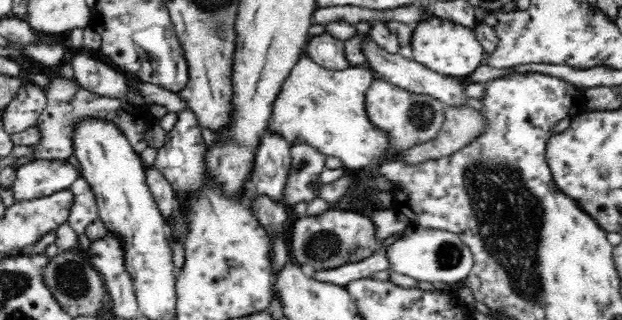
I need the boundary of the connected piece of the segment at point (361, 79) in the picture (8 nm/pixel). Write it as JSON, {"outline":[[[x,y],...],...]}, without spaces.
{"outline":[[[305,54],[295,61],[271,102],[271,116],[267,118],[265,133],[283,138],[290,147],[309,144],[326,157],[339,158],[348,171],[394,159],[384,157],[388,140],[371,126],[364,114],[365,94],[376,78],[370,69],[327,69]]]}

